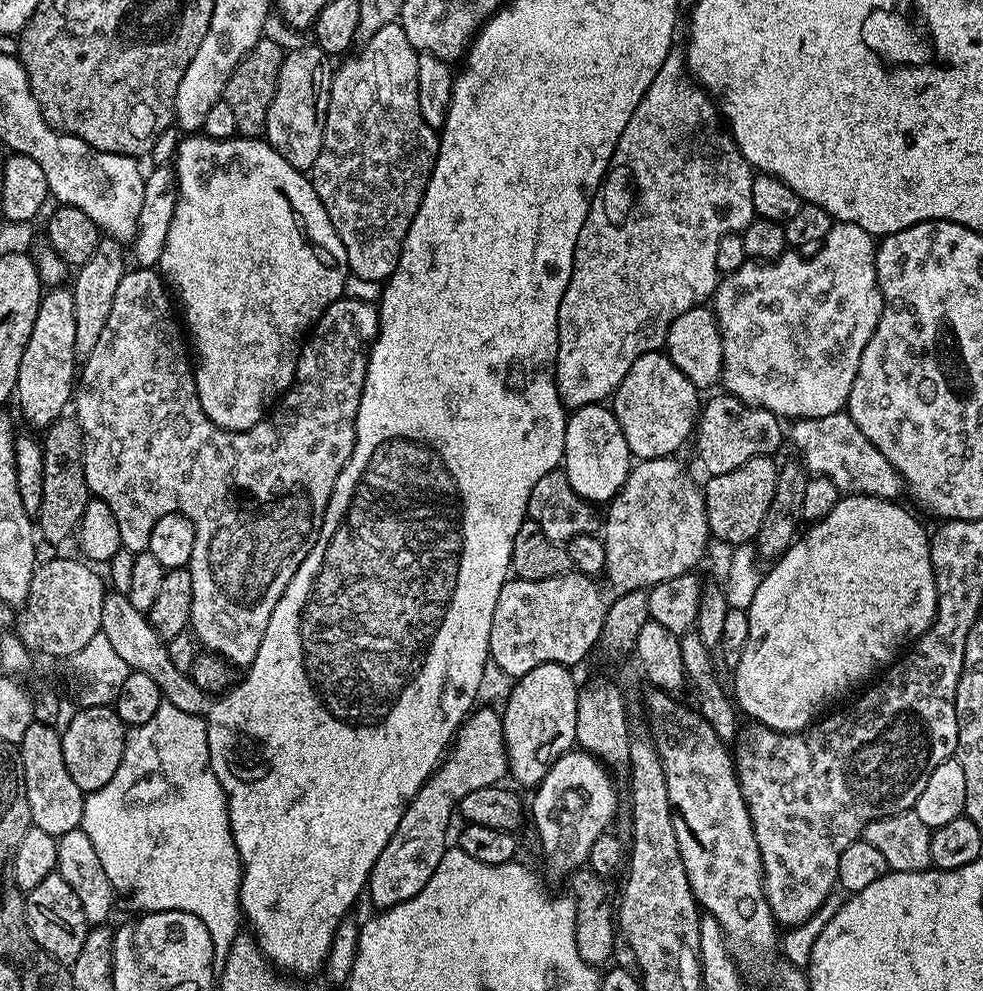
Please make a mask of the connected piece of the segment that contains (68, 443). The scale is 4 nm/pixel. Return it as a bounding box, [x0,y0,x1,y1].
[38,415,90,544]

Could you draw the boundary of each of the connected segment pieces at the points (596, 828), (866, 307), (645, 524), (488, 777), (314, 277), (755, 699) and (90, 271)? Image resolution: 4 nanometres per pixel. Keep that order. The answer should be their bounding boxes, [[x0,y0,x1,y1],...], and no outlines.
[[530,750,616,877],[714,222,884,422],[488,456,710,678],[366,708,509,910],[158,134,350,432],[730,495,938,733],[70,238,126,357]]

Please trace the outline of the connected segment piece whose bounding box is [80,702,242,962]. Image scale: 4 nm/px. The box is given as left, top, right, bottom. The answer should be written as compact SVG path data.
M161 702L158 711L150 722L138 724L127 729L122 750L122 762L118 762L118 770L114 770L114 778L106 782L98 790L87 793L84 797L84 809L80 827L84 829L86 838L94 844L94 851L102 862L102 870L106 870L106 878L110 878L113 893L125 896L134 907L140 908L141 913L146 912L189 912L194 914L206 926L212 943L212 959L223 962L227 958L231 944L242 932L242 913L240 910L240 878L242 865L240 855L234 846L232 831L228 825L228 799L210 766L210 750L206 742L206 720L201 716L178 710L178 707Z

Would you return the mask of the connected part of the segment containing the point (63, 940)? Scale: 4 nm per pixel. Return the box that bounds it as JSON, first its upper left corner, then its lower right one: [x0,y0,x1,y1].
[24,872,90,966]

